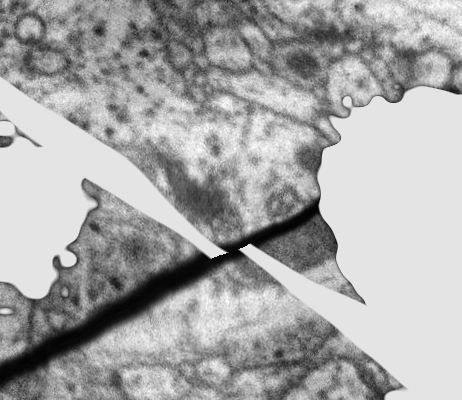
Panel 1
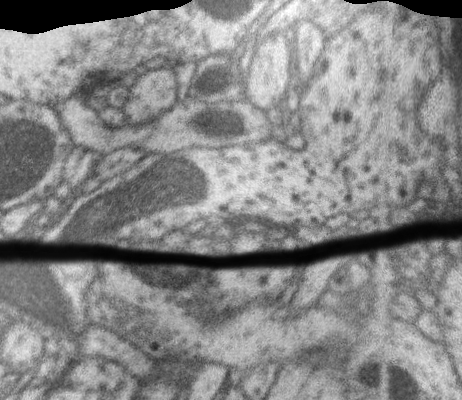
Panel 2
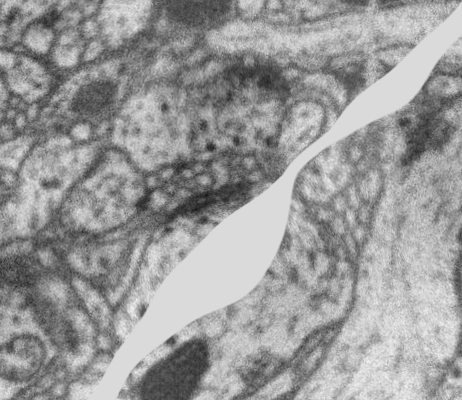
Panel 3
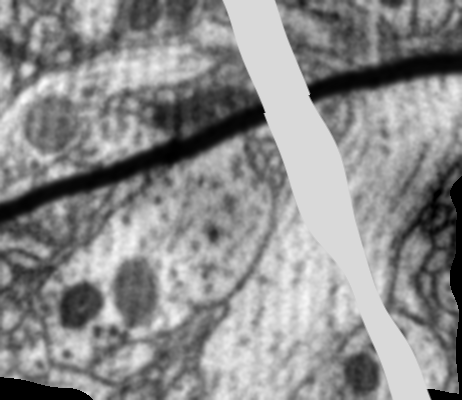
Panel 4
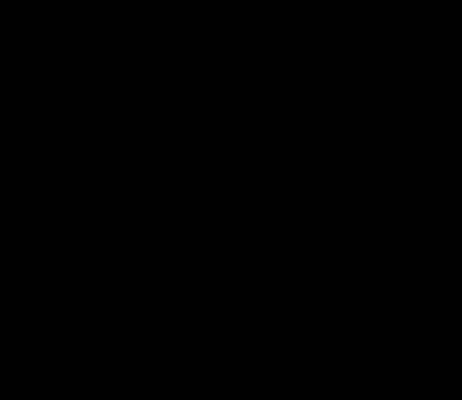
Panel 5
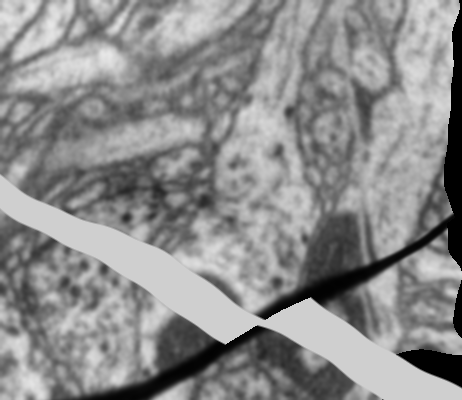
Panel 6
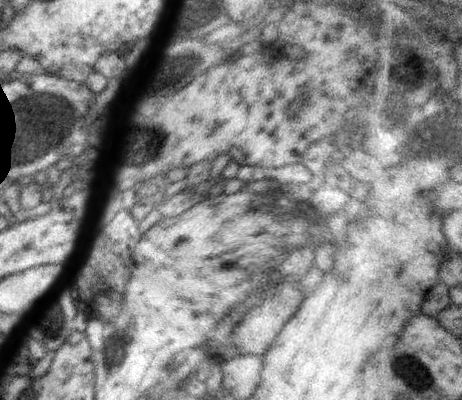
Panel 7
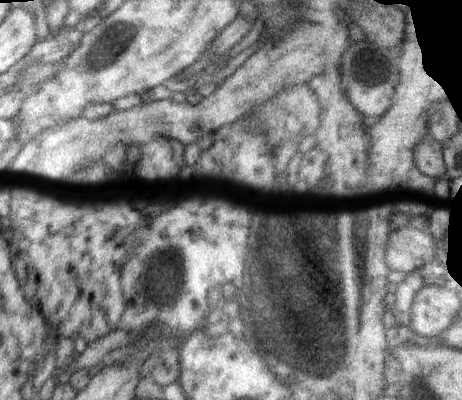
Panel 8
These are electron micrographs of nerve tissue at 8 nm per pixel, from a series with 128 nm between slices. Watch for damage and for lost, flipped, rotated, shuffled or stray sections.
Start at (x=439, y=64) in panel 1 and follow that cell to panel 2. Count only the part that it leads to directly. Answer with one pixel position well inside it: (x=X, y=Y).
(x=191, y=123)

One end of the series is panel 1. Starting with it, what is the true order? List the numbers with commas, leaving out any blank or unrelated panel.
1, 2, 7, 3, 4, 6, 8

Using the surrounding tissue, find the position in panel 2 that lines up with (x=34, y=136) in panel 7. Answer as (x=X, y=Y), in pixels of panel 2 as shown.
(x=15, y=167)

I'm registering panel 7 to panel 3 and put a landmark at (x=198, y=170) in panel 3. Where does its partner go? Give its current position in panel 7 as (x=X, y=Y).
(x=174, y=168)

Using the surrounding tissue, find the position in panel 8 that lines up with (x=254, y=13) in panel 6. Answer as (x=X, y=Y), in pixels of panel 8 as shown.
(x=236, y=31)

